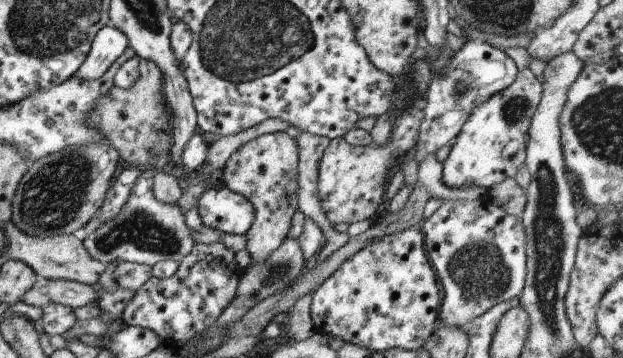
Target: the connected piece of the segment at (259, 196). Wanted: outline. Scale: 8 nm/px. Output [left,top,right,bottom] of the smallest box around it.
[222,131,298,263]

